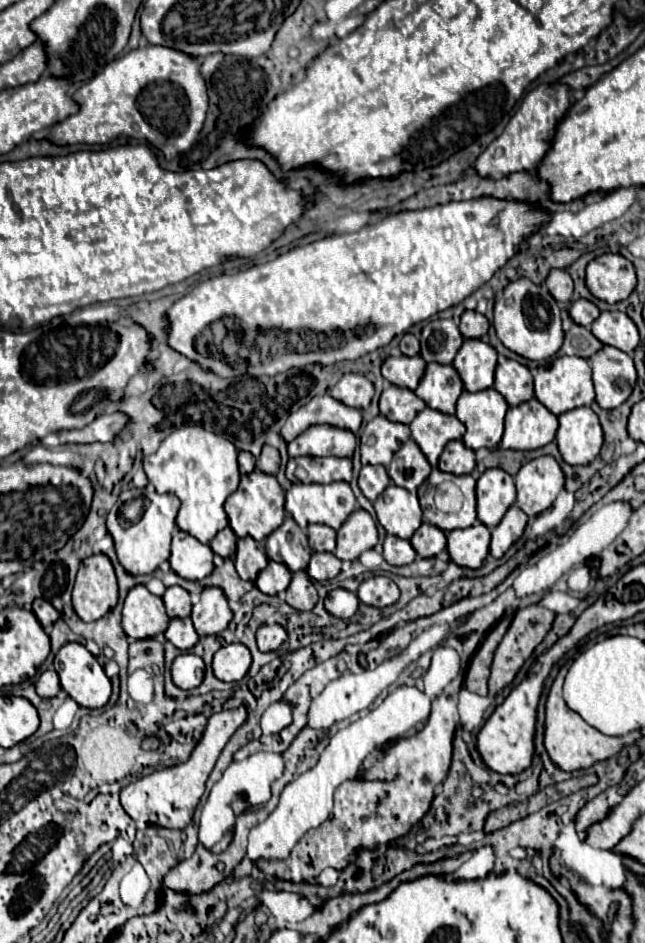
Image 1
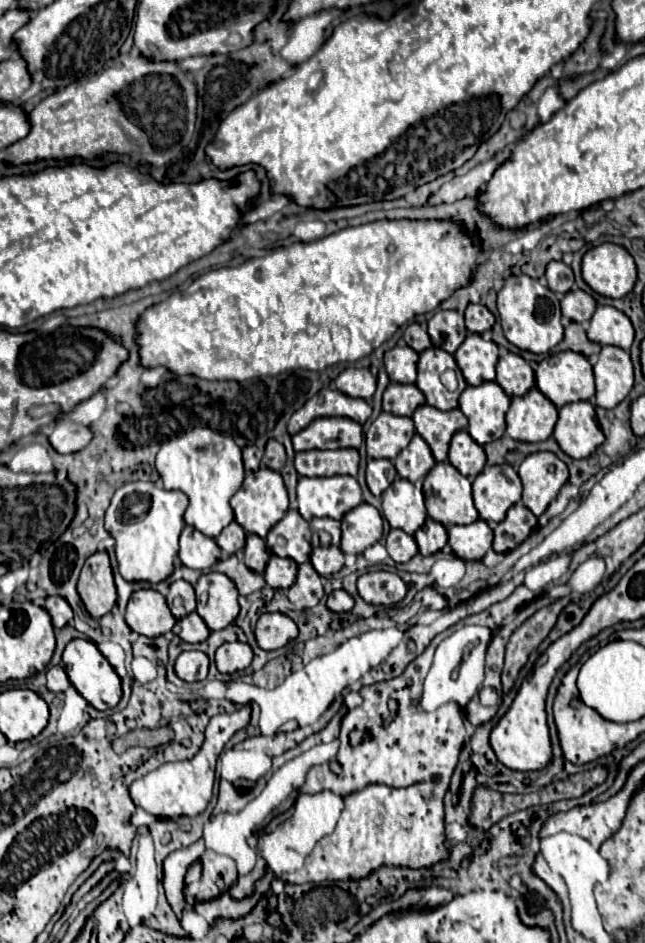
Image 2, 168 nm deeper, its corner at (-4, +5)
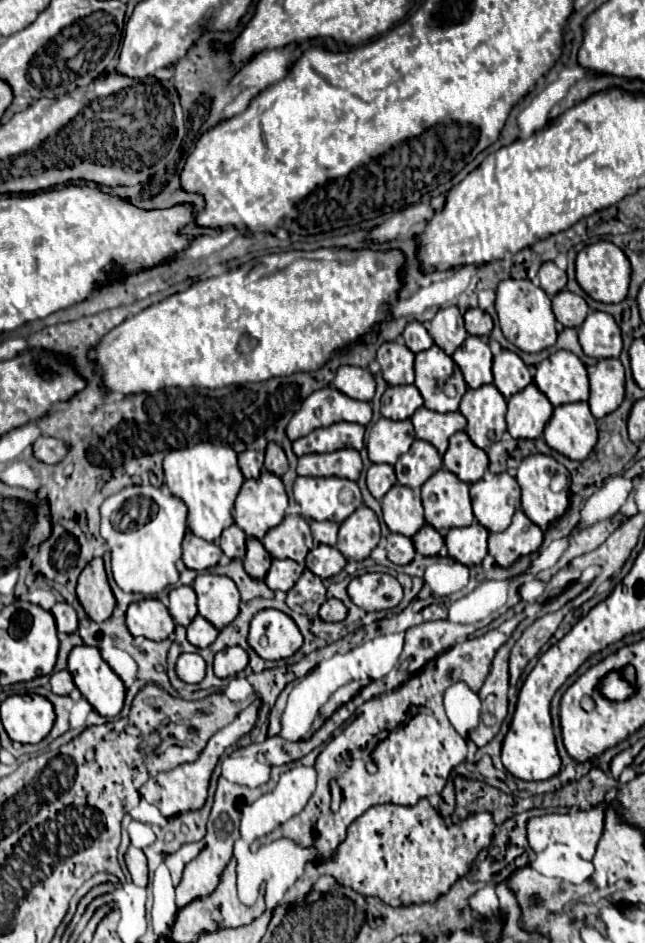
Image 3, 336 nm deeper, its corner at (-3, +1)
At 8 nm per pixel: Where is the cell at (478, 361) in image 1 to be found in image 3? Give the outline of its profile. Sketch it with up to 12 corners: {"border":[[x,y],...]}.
{"border":[[468,336],[452,354],[468,388],[492,382],[492,352]]}

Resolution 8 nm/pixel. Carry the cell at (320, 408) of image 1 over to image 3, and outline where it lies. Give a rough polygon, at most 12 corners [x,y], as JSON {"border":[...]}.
{"border":[[326,386],[312,392],[286,428],[298,440],[342,420],[366,426],[370,402]]}

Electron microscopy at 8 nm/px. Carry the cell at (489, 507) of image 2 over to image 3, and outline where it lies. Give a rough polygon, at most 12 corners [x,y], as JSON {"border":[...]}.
{"border":[[508,472],[470,486],[476,520],[502,532],[520,508],[520,486]]}

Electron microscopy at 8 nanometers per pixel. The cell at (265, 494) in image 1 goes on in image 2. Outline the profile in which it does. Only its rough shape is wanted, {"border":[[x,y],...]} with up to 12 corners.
{"border":[[265,466],[231,498],[235,522],[265,538],[289,506],[281,474]]}

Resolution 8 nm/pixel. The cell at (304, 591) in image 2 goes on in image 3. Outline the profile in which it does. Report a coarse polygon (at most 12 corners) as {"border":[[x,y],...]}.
{"border":[[308,568],[288,590],[298,614],[318,614],[326,600],[322,580]]}

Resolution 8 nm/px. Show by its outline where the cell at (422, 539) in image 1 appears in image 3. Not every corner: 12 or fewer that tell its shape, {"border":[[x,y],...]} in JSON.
{"border":[[430,524],[412,536],[422,556],[436,556],[444,548],[444,538]]}

